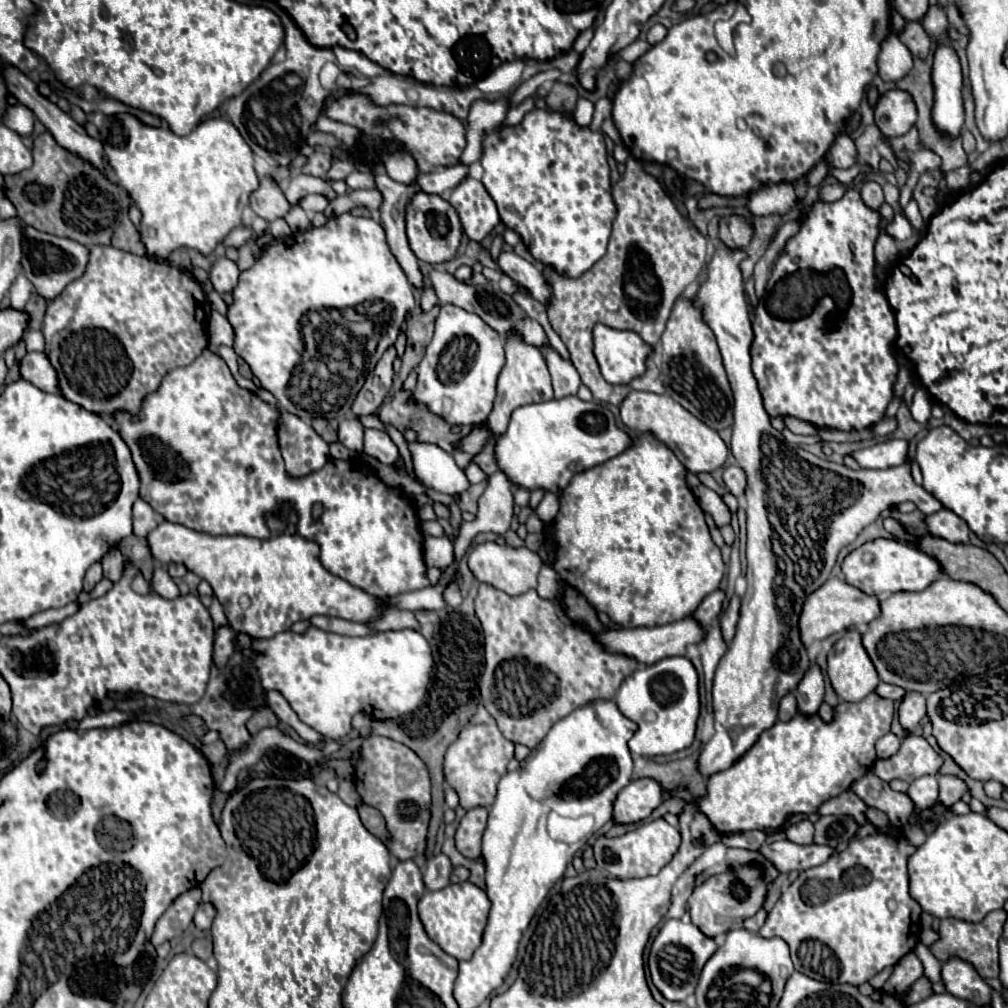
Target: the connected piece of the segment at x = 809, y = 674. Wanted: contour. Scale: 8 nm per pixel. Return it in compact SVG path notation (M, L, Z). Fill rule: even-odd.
M816 665L806 671L804 679L800 681L796 689L796 701L798 701L798 713L804 717L812 717L818 713L818 707L824 701L824 679Z

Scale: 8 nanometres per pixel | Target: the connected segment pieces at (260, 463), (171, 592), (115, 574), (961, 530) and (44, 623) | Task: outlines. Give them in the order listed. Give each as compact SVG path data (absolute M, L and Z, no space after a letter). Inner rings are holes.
M204 349L192 365L170 371L162 385L146 397L138 417L118 413L112 425L118 427L118 433L132 451L142 483L140 497L166 521L208 535L268 539L270 531L264 523L264 513L274 513L284 501L292 501L300 517L298 533L320 545L320 561L330 573L376 597L392 597L430 587L422 531L414 505L372 475L368 465L358 461L330 459L320 471L300 479L288 477L276 441L278 409L264 403L256 393L238 387L224 359L212 355L208 349ZM316 503L322 505L320 517L312 513Z
M160 567L160 569L154 569L154 579L152 579L152 589L164 597L164 599L176 599L180 593L178 593L178 587L176 583L172 581L172 577L168 575L166 567Z
M112 549L108 555L104 555L104 559L102 559L104 577L116 583L122 573L122 561L124 561L124 555L118 549Z
M948 509L928 515L924 519L924 523L926 523L928 535L932 535L932 537L940 537L950 543L968 543L968 535L970 535L968 525L964 523L964 519L960 519L958 515L954 515Z
M72 601L60 609L48 609L48 611L42 611L42 613L36 613L32 615L28 621L24 621L26 627L32 627L32 629L42 629L42 627L48 627L48 625L54 625L54 623L60 623L62 619L74 615L78 611L80 603L78 601Z

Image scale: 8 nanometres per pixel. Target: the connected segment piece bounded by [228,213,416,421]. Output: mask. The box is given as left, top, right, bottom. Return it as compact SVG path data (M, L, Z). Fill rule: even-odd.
M342 213L342 215L330 217L328 223L326 223L324 227L320 227L320 229L312 227L312 229L308 229L308 231L304 231L304 233L296 233L296 235L292 235L292 237L286 237L286 239L280 239L280 241L272 241L272 245L266 247L266 249L262 251L262 255L258 257L258 261L256 261L248 271L242 271L242 273L240 273L240 279L238 279L236 289L232 291L232 297L234 297L234 303L228 307L228 321L230 321L230 325L234 327L234 335L236 335L234 351L250 365L252 373L260 379L262 389L270 391L270 393L278 399L278 405L280 405L282 409L286 409L286 411L298 415L302 421L308 421L308 417L310 417L310 419L318 419L318 417L322 417L322 419L338 419L338 421L344 419L344 417L350 413L352 403L354 403L354 399L356 399L360 387L364 385L364 379L368 377L368 373L370 373L372 367L376 365L376 361L384 355L384 351L386 351L388 347L392 347L392 345L396 343L396 337L398 337L398 333L400 333L400 325L404 323L406 313L412 311L412 309L416 307L416 301L414 301L414 295L412 295L412 285L408 283L408 279L406 279L402 267L398 265L396 257L392 255L392 251L390 251L390 247L388 247L388 243L386 243L384 227L380 227L380 221L374 221L374 219L370 219L370 217L354 217L352 213ZM364 301L376 301L374 337L372 337L372 343L366 343L366 341L364 341L364 347L362 347L362 349L366 349L366 371L348 371L348 365L342 361L342 363L338 363L338 377L330 377L330 381L324 381L322 377L296 377L294 371L296 371L296 365L300 363L302 353L304 353L304 343L302 343L302 323L300 323L304 311L310 311L310 309L322 309L322 307L346 309L346 307L356 307L356 305L360 305L360 303L364 303Z

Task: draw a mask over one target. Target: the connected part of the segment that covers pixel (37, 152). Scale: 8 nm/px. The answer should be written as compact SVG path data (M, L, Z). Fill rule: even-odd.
M50 133L34 139L34 165L18 175L4 177L4 193L26 225L58 237L74 239L86 247L112 245L116 249L146 255L140 231L128 219L130 199L120 185L112 185L90 163L62 149Z

